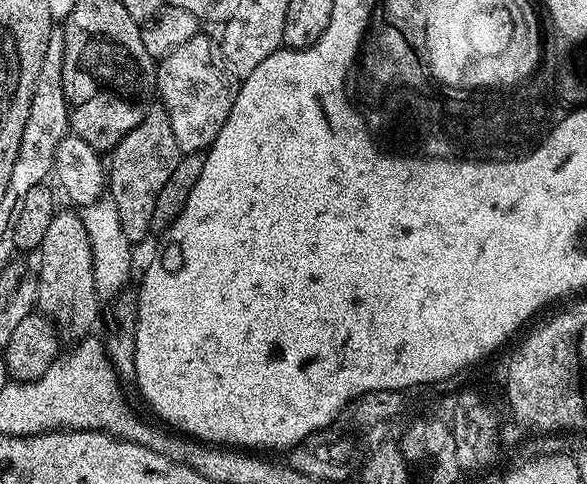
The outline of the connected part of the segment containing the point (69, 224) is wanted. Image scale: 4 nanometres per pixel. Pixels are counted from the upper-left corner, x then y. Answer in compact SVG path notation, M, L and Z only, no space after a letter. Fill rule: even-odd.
M61 208L50 219L50 227L46 227L46 235L42 239L38 256L40 256L40 277L35 278L36 283L36 305L39 312L52 320L56 326L56 332L61 338L79 343L93 332L96 320L100 317L100 305L102 299L96 290L94 283L94 255L90 251L90 235L86 235L83 216L71 208Z

